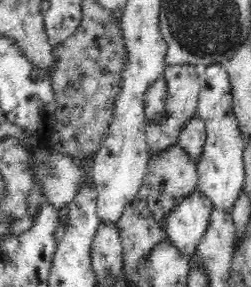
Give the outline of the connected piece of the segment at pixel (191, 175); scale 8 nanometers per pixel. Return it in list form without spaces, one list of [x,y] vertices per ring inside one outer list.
[[[177,142],[150,156],[147,174],[142,180],[138,197],[147,203],[147,207],[151,209],[153,216],[162,228],[162,222],[167,216],[167,213],[181,199],[184,199],[196,190],[198,180],[198,166],[195,159],[191,159],[187,151],[182,146],[179,146]]]

